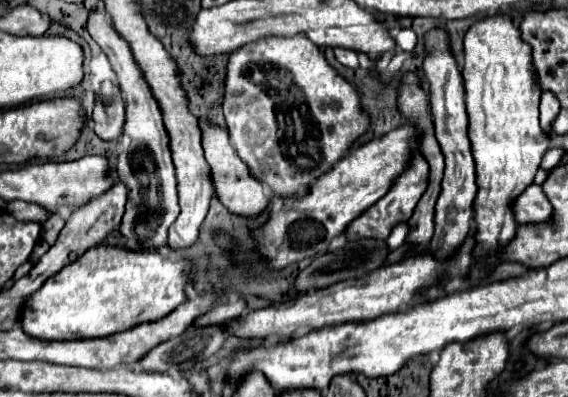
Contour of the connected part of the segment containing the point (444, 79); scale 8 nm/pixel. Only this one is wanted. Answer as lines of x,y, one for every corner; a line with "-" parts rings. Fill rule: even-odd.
441,27
431,29
425,33
425,59
423,59
423,73
425,81
429,83
429,103
431,103
431,113
433,113
433,125
435,125
435,137
441,145
441,151
445,155
445,175
441,183
441,195
437,199
435,207
435,235
431,239
431,249
439,259
445,255
449,257
467,237
471,231
471,219
473,219
473,203
477,195
477,179
475,179
475,165
473,165
473,155
469,147
469,137
467,137
467,113
465,113
465,89
463,89
463,77
459,73
457,61
451,51
451,39
449,33
-
455,205
457,217
451,225
445,223
447,217
447,207

